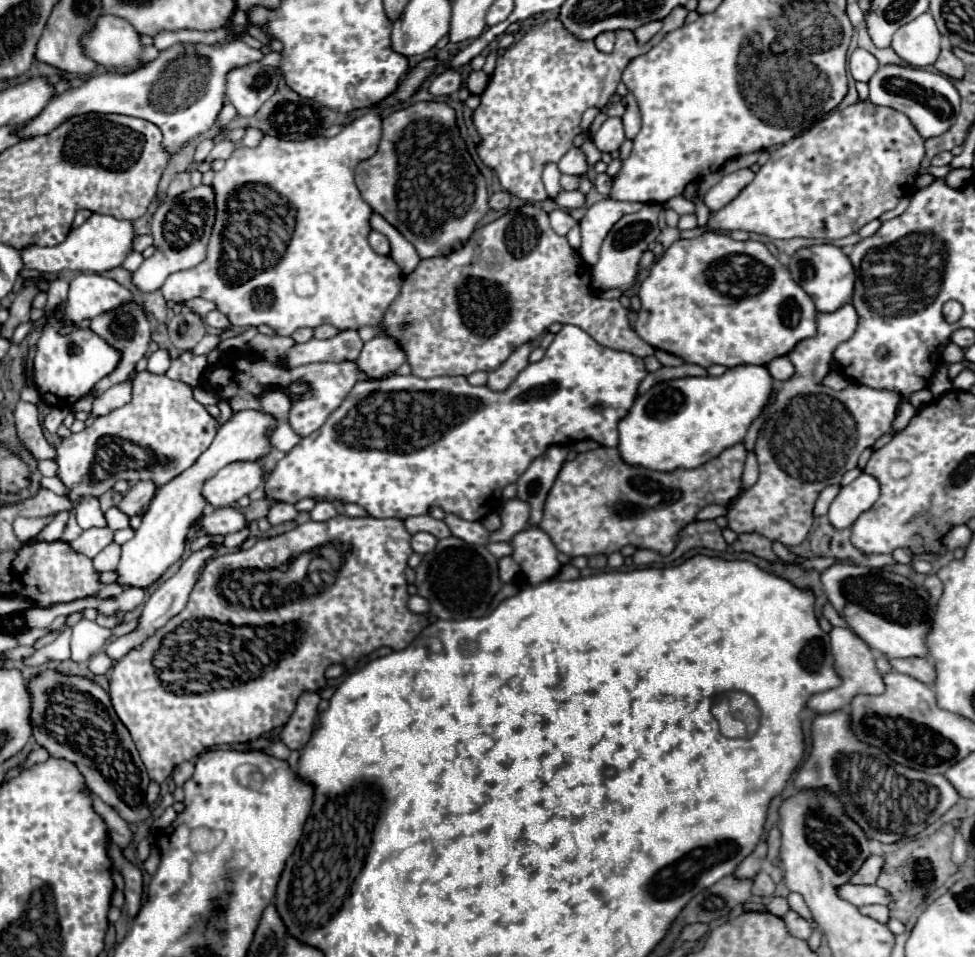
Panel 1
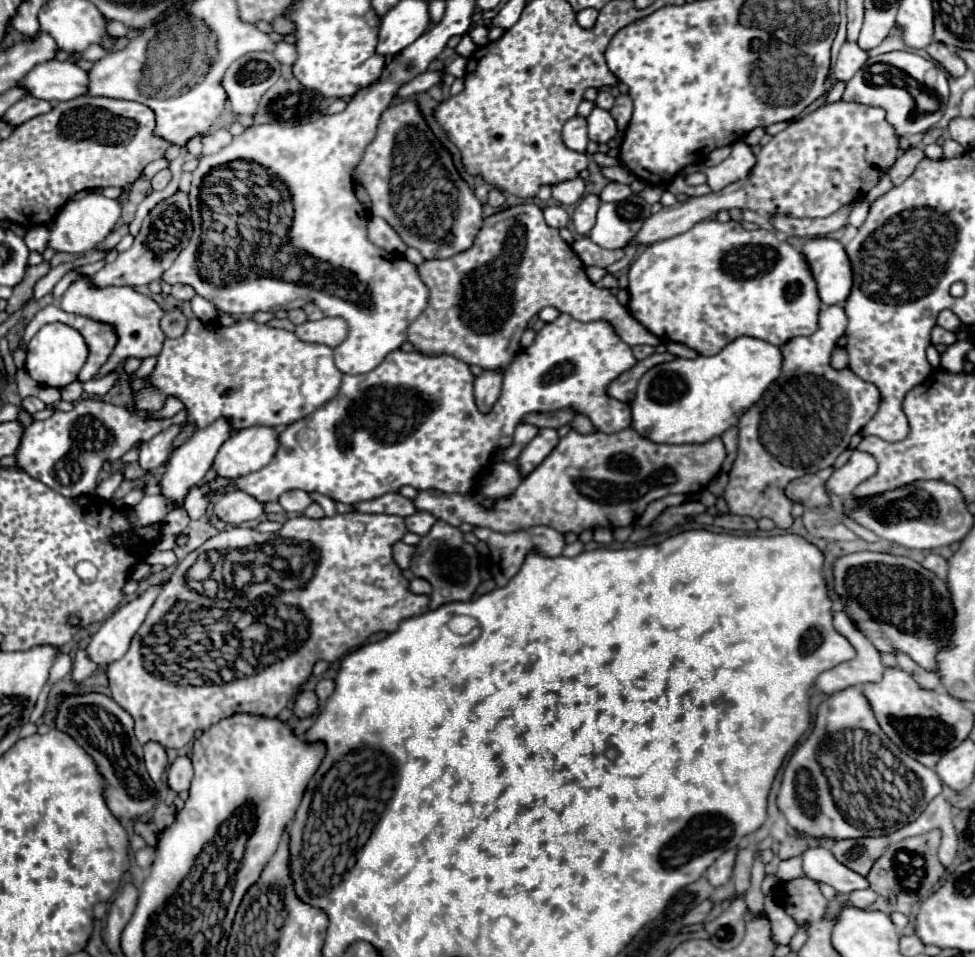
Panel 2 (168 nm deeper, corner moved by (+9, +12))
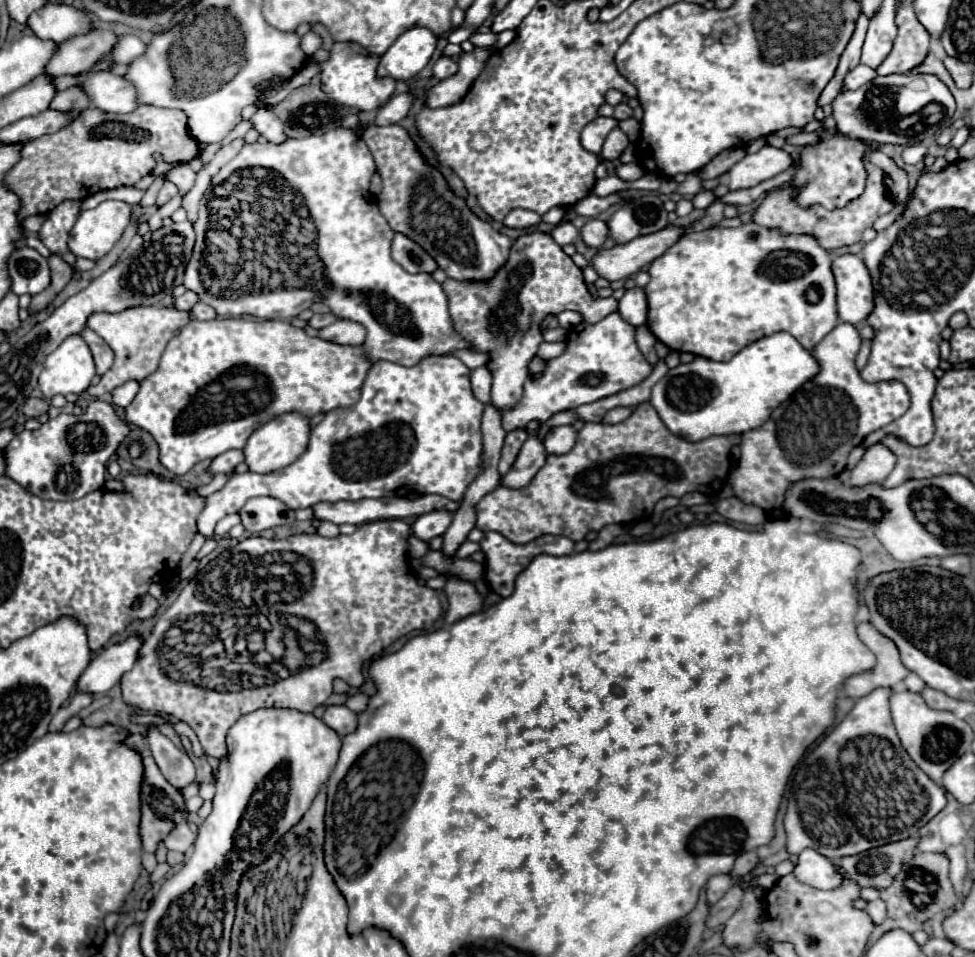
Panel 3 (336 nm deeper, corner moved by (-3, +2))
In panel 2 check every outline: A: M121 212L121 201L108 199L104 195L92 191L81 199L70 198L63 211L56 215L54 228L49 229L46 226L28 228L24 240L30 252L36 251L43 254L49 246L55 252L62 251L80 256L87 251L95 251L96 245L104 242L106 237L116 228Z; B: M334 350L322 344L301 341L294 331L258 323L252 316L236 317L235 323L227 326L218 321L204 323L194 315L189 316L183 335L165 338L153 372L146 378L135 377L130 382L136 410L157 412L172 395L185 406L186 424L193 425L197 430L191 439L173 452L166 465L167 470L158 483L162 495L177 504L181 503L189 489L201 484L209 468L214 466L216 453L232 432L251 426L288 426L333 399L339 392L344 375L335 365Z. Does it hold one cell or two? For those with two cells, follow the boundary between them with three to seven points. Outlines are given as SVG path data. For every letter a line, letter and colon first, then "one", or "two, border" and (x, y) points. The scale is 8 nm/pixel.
A: one
B: two, border (197, 430), (221, 417), (228, 423), (232, 431)

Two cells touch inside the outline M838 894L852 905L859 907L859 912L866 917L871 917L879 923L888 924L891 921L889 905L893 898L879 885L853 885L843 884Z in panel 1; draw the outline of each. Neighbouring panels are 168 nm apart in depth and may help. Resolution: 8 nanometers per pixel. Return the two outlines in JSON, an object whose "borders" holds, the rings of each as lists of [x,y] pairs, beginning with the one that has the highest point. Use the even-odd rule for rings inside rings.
{"borders":[[[[850,883],[843,884],[839,888],[838,894],[856,907],[868,905],[884,905],[889,906],[893,898],[886,890],[882,890],[879,885],[853,885]]],[[[868,905],[859,908],[859,912],[866,917],[871,917],[879,923],[888,924],[891,921],[889,906],[884,905]]]]}

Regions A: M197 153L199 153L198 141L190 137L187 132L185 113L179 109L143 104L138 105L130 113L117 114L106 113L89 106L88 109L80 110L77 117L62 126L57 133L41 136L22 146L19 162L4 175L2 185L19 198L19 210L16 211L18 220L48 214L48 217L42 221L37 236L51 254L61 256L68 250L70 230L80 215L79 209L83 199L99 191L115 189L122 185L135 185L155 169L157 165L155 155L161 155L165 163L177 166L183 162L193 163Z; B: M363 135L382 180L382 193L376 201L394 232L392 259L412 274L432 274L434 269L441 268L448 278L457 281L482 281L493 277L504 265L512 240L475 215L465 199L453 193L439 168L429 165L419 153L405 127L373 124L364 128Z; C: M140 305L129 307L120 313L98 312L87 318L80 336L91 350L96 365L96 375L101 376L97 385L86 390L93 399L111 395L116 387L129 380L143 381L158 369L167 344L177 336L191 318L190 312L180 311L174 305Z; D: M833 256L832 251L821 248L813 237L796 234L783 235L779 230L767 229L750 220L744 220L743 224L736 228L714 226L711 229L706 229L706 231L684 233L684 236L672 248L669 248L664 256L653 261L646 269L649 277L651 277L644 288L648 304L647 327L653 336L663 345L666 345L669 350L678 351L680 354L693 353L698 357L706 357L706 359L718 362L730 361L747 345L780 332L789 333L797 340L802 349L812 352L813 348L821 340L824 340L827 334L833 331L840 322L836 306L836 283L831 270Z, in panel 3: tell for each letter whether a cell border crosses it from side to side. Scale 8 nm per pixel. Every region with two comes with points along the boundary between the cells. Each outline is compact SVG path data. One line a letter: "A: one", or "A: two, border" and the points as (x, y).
A: two, border (81, 200), (63, 200), (48, 214)
B: two, border (394, 232), (401, 232), (414, 240), (436, 262), (438, 267)
C: two, border (86, 325), (114, 353), (112, 365), (102, 376)
D: one

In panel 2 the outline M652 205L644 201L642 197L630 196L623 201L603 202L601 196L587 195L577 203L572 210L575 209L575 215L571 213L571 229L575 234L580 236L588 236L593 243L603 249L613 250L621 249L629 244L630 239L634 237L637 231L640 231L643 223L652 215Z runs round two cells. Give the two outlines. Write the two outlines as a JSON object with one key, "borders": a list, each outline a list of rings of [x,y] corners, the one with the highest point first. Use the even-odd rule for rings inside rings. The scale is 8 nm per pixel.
{"borders":[[[[587,195],[577,203],[572,210],[575,209],[575,215],[571,213],[571,229],[575,234],[580,236],[589,236],[589,232],[593,229],[596,222],[596,213],[599,205],[602,203],[602,197],[597,195]]],[[[638,196],[627,197],[619,203],[602,202],[588,237],[603,249],[624,248],[652,215],[651,208],[652,205]]]]}

